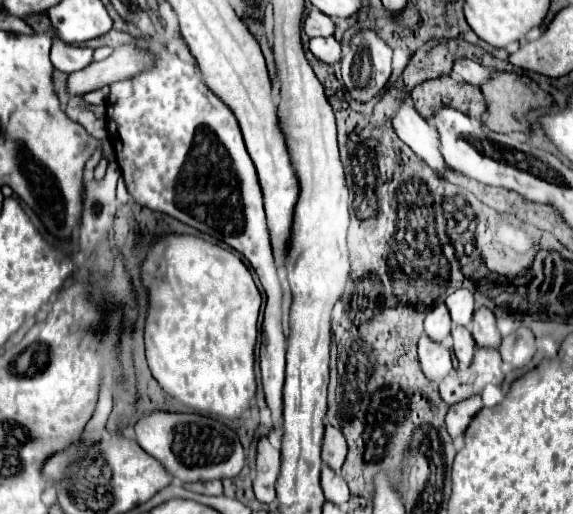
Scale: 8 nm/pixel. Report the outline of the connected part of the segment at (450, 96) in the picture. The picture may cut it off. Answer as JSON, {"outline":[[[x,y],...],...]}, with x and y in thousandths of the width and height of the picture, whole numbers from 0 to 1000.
{"outline":[[[768,148],[757,156],[743,156],[719,175],[719,195],[733,226],[743,233],[757,226],[757,214],[768,206],[782,206],[817,222],[820,230],[841,233],[848,218],[848,198],[834,167],[803,163],[789,148]]]}

